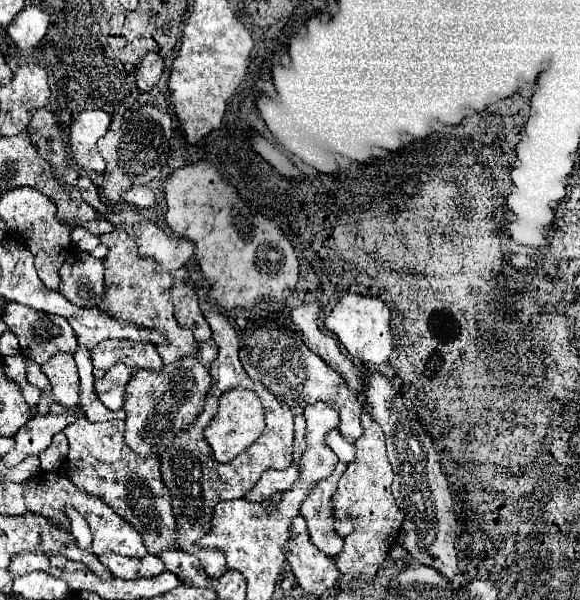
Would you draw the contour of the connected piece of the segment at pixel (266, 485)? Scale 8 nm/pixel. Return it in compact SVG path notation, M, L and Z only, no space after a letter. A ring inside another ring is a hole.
M294 462L284 472L268 470L268 472L262 474L262 478L256 482L256 486L246 494L246 498L252 500L252 502L264 502L264 500L268 500L270 492L274 492L274 490L280 490L280 492L292 490L292 484L296 482L298 476L300 476L298 462Z

